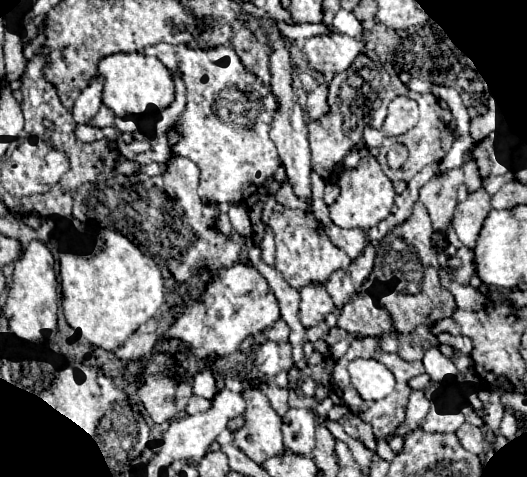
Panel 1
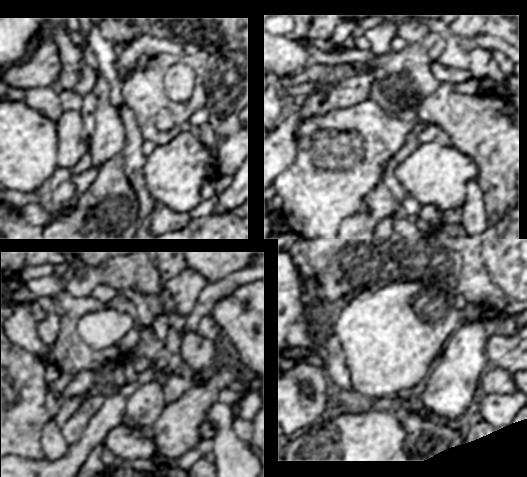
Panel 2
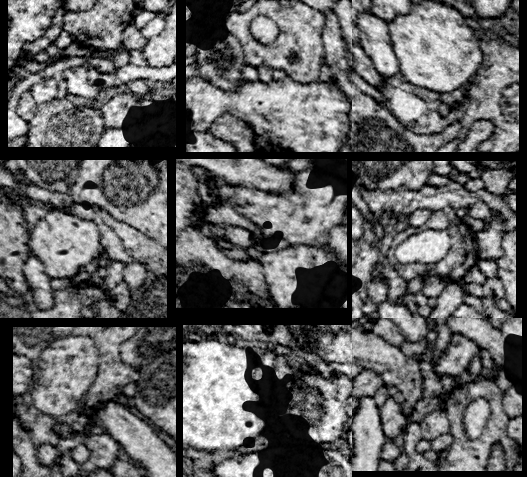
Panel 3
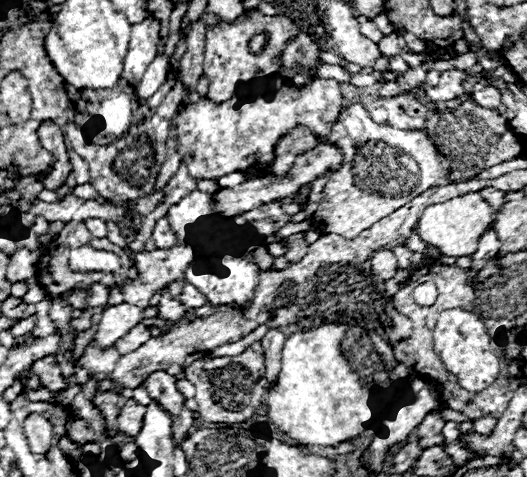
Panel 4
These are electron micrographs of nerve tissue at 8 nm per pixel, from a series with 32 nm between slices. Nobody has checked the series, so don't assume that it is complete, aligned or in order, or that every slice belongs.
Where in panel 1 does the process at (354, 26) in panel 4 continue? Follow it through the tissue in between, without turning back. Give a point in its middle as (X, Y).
(332, 54)

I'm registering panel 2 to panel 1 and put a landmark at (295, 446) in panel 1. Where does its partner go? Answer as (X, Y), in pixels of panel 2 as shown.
(140, 422)

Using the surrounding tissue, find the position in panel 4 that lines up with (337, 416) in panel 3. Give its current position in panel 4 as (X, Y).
(201, 398)

